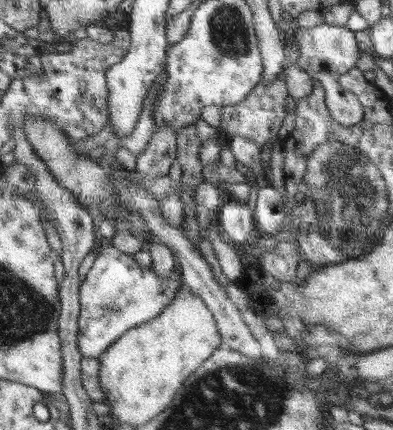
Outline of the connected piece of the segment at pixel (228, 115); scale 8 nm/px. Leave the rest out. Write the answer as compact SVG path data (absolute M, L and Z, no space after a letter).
M280 77L274 78L272 82L261 82L249 97L236 105L220 108L219 133L225 134L229 139L242 136L244 139L252 139L258 147L268 145L268 141L274 141L278 137L278 131L283 126L282 119L286 117L286 83L280 81Z

